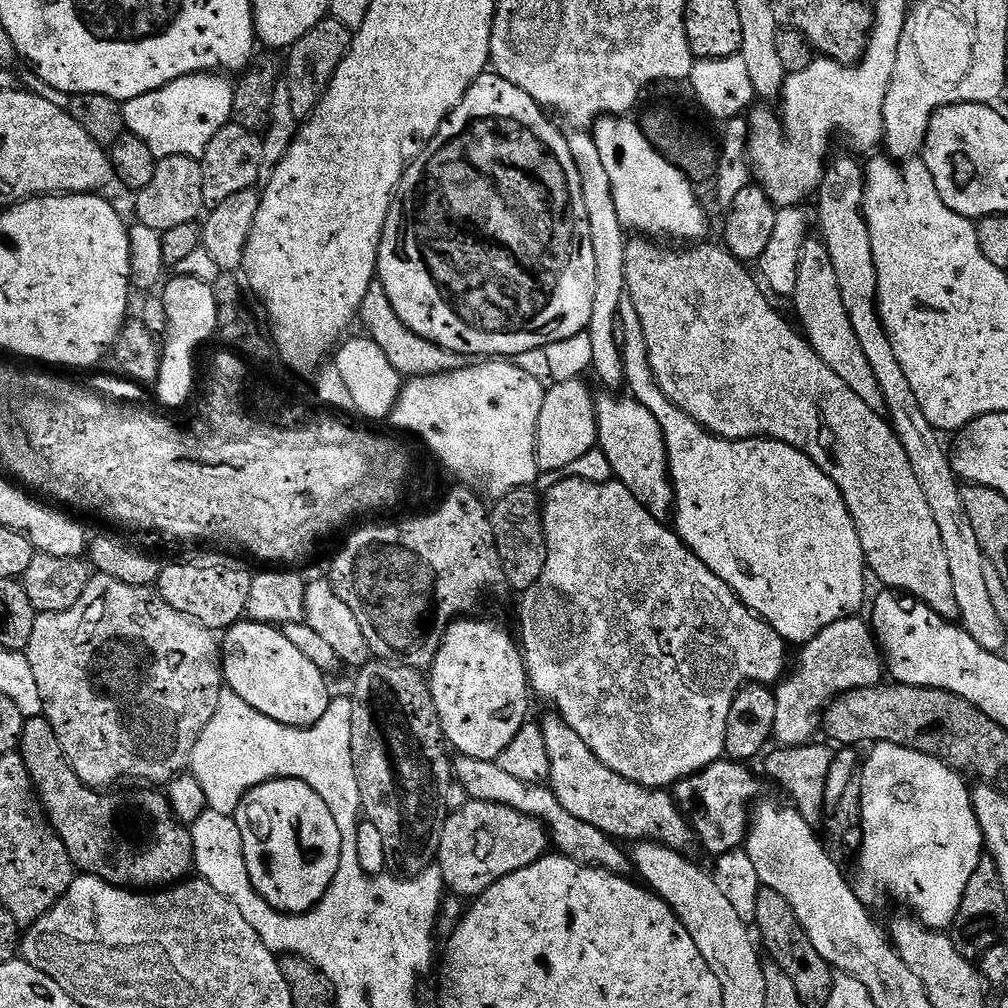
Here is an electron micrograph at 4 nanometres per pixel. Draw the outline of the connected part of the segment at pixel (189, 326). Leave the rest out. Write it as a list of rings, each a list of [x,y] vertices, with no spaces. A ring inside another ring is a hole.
[[[173,275],[171,279],[163,285],[162,299],[166,306],[168,330],[162,340],[160,373],[154,391],[166,407],[180,408],[191,398],[192,387],[196,384],[196,351],[212,335],[217,335],[220,304],[216,300],[217,289],[213,285],[186,276]]]

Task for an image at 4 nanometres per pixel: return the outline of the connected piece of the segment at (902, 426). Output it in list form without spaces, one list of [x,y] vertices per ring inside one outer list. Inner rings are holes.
[[[848,156],[838,157],[833,164],[831,161],[820,177],[818,195],[815,197],[816,220],[820,223],[818,236],[823,240],[834,266],[834,274],[838,276],[838,290],[841,291],[846,314],[850,316],[850,326],[854,326],[854,335],[862,346],[862,354],[866,354],[870,370],[874,370],[874,378],[878,378],[884,399],[884,412],[896,431],[898,442],[902,442],[906,450],[906,458],[910,458],[910,470],[914,470],[918,486],[922,486],[922,494],[926,494],[934,522],[938,522],[942,546],[946,546],[946,559],[950,561],[950,578],[954,578],[954,598],[960,611],[959,623],[970,634],[970,638],[982,646],[982,650],[1000,654],[1005,651],[1006,628],[989,597],[983,574],[986,563],[984,551],[978,542],[978,534],[974,534],[974,526],[970,526],[970,518],[966,518],[960,494],[961,485],[952,473],[952,462],[945,445],[943,448],[936,441],[937,429],[926,422],[926,414],[922,414],[922,406],[918,406],[918,398],[914,398],[914,390],[910,390],[910,382],[906,382],[906,374],[902,374],[902,366],[898,366],[898,358],[894,358],[894,348],[890,346],[890,338],[886,334],[884,323],[880,321],[880,309],[876,302],[876,267],[870,246],[868,220],[864,216],[864,168],[858,161],[851,160],[856,158]]]

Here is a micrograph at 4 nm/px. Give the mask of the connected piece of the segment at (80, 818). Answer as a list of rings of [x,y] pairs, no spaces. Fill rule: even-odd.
[[[43,715],[25,719],[18,751],[26,762],[26,770],[30,770],[30,778],[36,788],[36,797],[44,808],[44,815],[58,838],[62,838],[73,864],[81,873],[96,876],[108,884],[115,884],[117,888],[152,890],[157,886],[175,885],[193,871],[195,848],[192,845],[191,831],[177,820],[163,791],[144,790],[148,792],[138,793],[136,801],[128,805],[124,800],[111,800],[108,794],[101,794],[97,789],[88,787],[69,766],[58,742],[58,734],[54,734],[50,722]]]

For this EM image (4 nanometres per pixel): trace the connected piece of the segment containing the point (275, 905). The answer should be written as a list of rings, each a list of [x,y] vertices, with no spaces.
[[[271,780],[250,789],[236,808],[234,817],[241,831],[246,870],[257,894],[274,910],[287,912],[290,916],[303,916],[315,908],[326,890],[330,890],[330,882],[334,882],[342,858],[342,834],[338,834],[338,826],[326,802],[322,802],[306,782]]]

